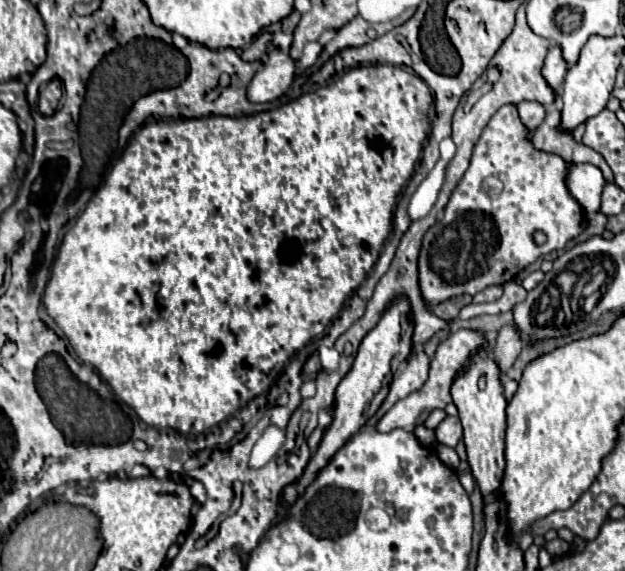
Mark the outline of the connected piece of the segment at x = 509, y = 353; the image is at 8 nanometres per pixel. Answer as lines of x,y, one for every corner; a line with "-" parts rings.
512,325
502,327
498,331
496,345
494,345
494,357
498,361
502,375
506,375
506,371
512,367
514,359
520,355
520,349
522,349
522,341
520,341
518,331

